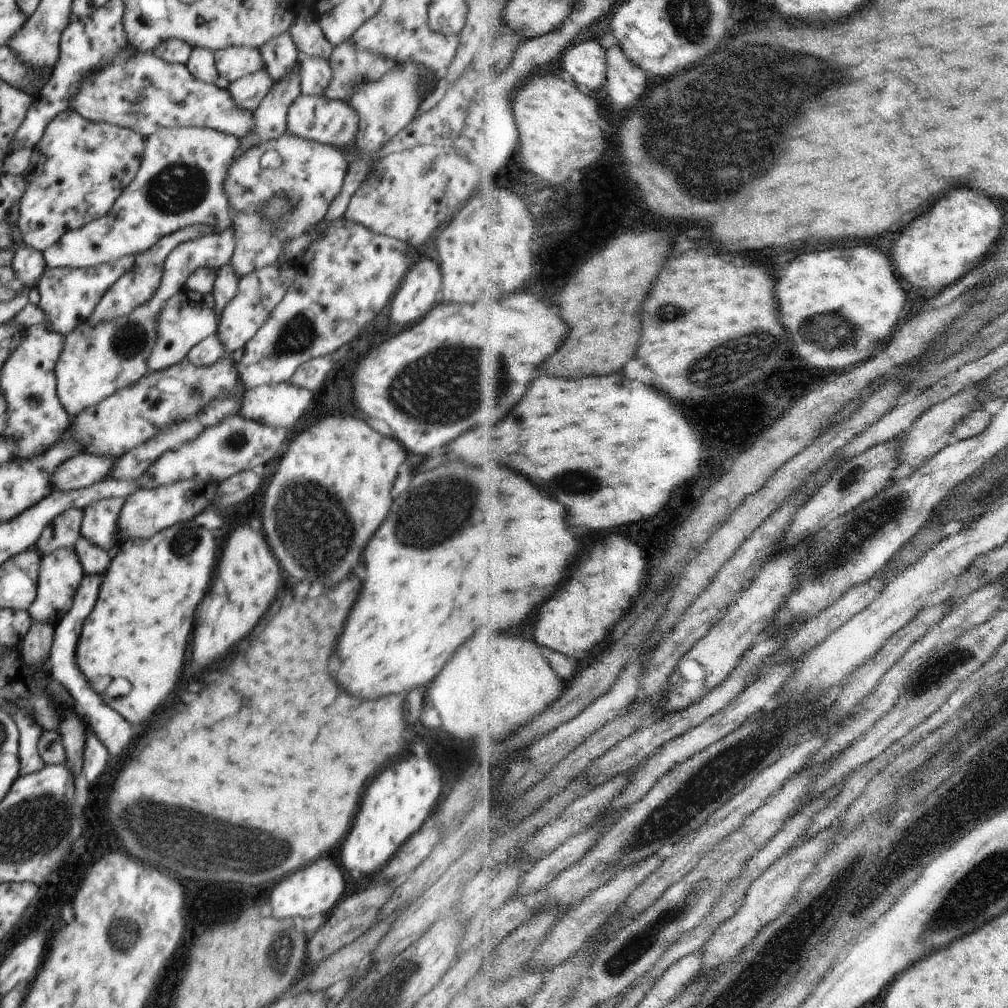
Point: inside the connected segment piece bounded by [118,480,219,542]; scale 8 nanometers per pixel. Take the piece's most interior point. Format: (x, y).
(146, 512)

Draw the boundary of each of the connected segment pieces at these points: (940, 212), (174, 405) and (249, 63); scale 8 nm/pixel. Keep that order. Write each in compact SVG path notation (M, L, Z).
M956 188L904 230L894 250L895 267L914 284L914 289L944 290L946 284L954 284L984 260L1001 238L1002 225L1000 208L990 202L990 196L982 196L976 188Z
M232 353L218 358L216 364L210 366L194 366L184 359L170 368L148 372L138 382L104 398L100 404L78 412L78 416L70 418L70 426L66 432L62 432L56 444L70 440L72 444L78 444L82 454L118 458L152 440L162 429L192 418L212 400L243 390L244 384L240 380Z
M230 46L214 52L214 56L219 76L226 78L230 83L265 68L264 60L255 48Z

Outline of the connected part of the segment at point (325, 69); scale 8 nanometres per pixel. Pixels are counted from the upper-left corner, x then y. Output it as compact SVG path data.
M322 56L300 57L301 94L308 96L325 96L324 90L332 82L332 71L329 60Z

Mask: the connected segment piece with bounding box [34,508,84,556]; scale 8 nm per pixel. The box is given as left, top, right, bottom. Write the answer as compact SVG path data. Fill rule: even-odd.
M71 508L59 514L52 522L46 524L34 548L40 554L54 552L56 548L74 547L81 536L81 520L84 511L80 508Z

